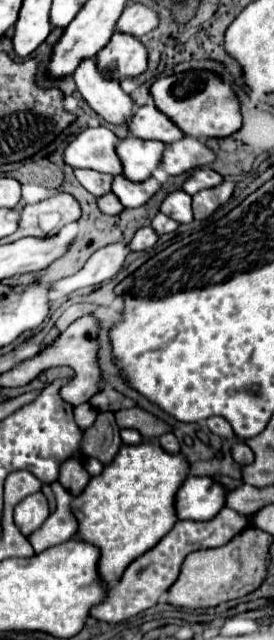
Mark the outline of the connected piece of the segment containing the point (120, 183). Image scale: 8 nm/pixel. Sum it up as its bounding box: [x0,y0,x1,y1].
[111,175,161,209]

